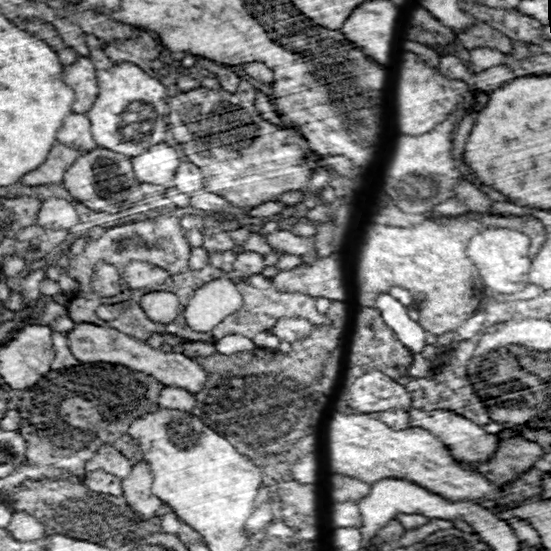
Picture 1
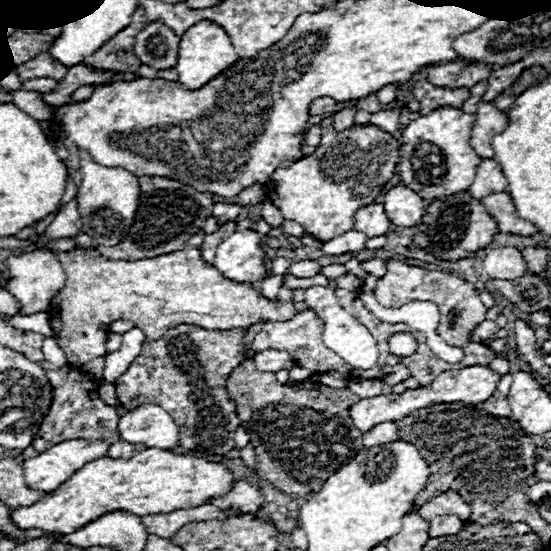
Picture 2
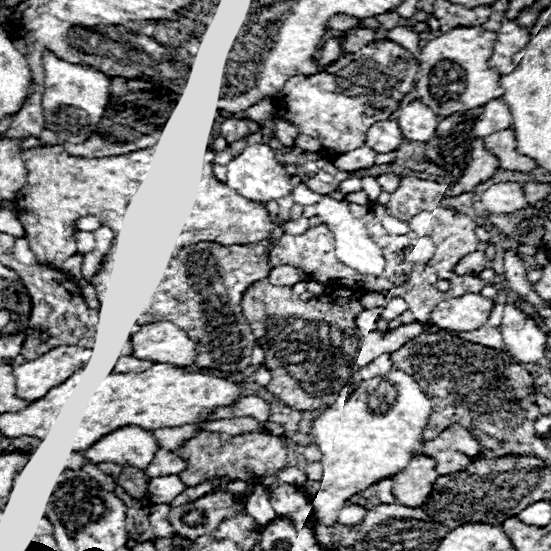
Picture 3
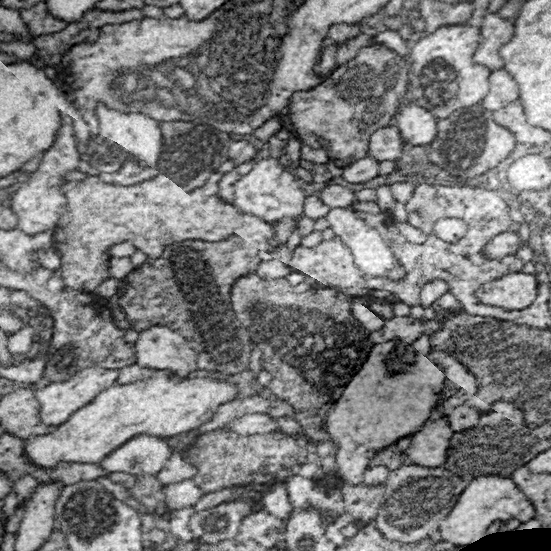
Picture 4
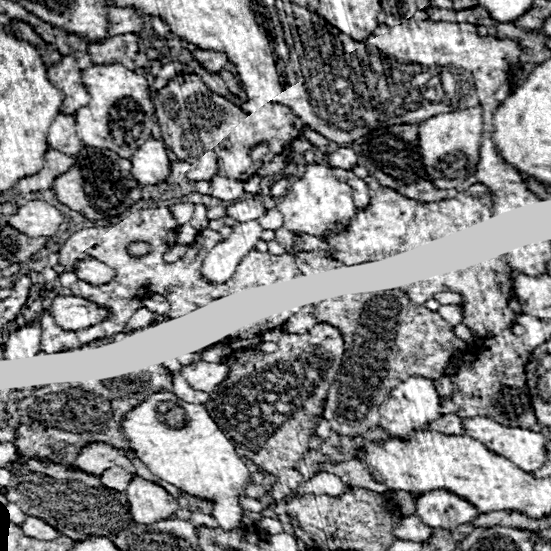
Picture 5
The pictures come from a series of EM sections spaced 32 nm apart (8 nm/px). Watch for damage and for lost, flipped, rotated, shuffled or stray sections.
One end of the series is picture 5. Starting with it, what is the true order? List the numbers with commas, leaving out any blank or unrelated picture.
5, 4, 3, 2, 1

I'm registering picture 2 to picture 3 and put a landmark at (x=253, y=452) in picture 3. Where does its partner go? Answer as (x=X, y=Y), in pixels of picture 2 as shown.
(x=243, y=540)

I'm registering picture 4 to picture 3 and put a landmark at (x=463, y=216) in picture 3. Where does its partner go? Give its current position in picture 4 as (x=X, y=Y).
(x=492, y=193)

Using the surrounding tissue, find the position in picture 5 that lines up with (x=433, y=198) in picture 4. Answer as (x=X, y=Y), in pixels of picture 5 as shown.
(x=154, y=219)

